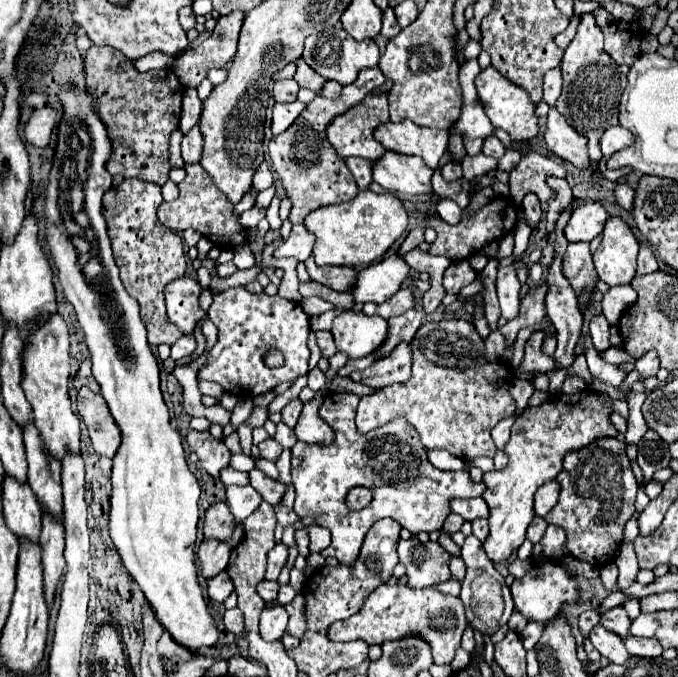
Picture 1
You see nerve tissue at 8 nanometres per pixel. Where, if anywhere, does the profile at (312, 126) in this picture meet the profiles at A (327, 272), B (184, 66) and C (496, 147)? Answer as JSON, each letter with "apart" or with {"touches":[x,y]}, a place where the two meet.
{"A":"apart","B":"apart","C":"apart"}

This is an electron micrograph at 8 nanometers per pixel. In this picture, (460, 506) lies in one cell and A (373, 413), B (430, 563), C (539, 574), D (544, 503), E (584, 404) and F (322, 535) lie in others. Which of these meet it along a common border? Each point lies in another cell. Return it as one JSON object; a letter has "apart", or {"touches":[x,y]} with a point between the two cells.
{"A":"apart","B":"apart","C":"apart","D":"apart","E":{"touches":[487,506]},"F":"apart"}

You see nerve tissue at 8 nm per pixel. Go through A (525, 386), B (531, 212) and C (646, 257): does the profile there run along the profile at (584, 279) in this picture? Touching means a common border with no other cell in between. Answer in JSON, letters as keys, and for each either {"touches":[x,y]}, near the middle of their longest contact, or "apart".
{"A":"apart","B":"apart","C":"apart"}

